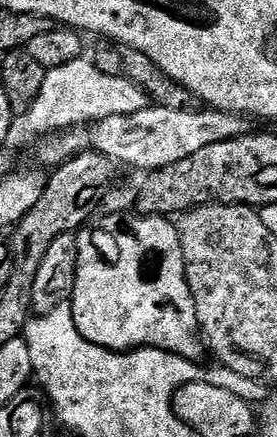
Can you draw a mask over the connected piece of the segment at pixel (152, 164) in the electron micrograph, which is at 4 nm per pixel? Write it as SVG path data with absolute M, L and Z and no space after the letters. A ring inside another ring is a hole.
M148 106L137 110L137 114L105 118L86 130L71 130L48 139L42 143L45 145L41 148L39 158L45 164L58 166L88 148L92 152L100 152L103 156L109 157L116 165L123 167L124 164L127 168L140 168L140 173L146 174L161 170L165 166L173 166L173 162L181 162L181 158L189 158L197 154L197 150L205 150L205 146L246 136L249 131L248 121L232 112L214 110L190 112L191 110L187 106L181 108Z

